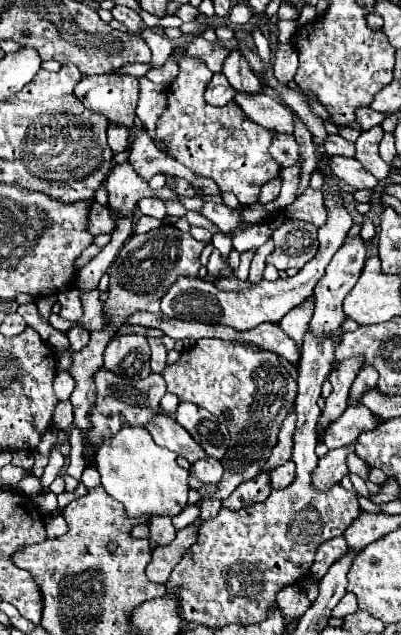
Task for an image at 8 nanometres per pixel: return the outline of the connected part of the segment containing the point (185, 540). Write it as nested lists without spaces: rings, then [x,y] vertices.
[[[200,520],[178,530],[178,536],[174,538],[172,544],[158,546],[152,550],[152,560],[146,566],[146,576],[150,578],[150,582],[158,582],[158,584],[168,582],[172,568],[182,560],[182,556],[190,550],[190,546],[198,542],[198,528],[200,528]]]

